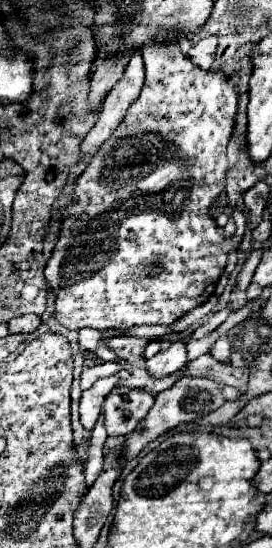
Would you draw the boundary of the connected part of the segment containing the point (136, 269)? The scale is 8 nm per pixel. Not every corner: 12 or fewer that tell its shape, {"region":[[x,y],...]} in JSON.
{"region":[[141,49],[45,279],[67,329],[215,291],[237,93]]}

